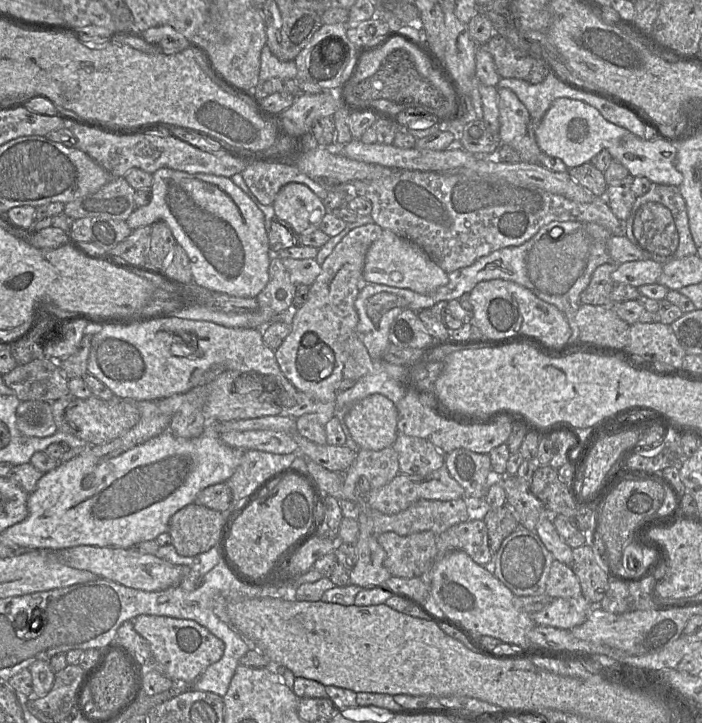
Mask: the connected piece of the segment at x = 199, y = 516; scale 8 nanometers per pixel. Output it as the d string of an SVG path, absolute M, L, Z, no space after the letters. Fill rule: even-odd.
M191 503L169 521L171 545L183 557L197 556L215 547L221 532L223 513Z

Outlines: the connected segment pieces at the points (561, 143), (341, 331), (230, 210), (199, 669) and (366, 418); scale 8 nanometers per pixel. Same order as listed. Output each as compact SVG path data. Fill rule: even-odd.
M565 97L554 100L537 124L535 137L543 153L561 159L568 168L590 162L605 149L634 177L644 176L652 183L675 186L680 186L683 181L683 175L675 166L677 145L673 145L674 140L640 138L607 121L595 107L582 100Z
M376 223L365 224L349 231L321 265L321 273L311 285L307 301L292 310L292 329L275 356L284 376L294 387L317 399L317 412L296 418L299 433L308 440L326 445L327 422L336 416L335 384L343 379L344 342L356 334L359 316L355 301L363 288L366 254L383 229Z
M161 168L155 173L153 173L152 176L152 199L148 205L136 208L127 218L126 223L128 224L130 229L135 230L143 226L151 226L153 223L158 221L165 222L171 229L177 244L182 246L188 255L193 283L210 291L215 291L234 297L256 298L268 283L269 264L272 257L272 253L269 247L268 235L265 229L265 217L262 211L255 205L255 203L250 199L250 197L241 188L239 188L231 180L231 178L228 177L203 173L189 174L183 171L173 170L170 168Z
M139 615L135 617L132 621L132 625L134 630L143 637L149 644L149 647L151 649L152 654L152 665L147 668L155 668L159 671L161 671L165 676L167 676L169 679L171 679L174 684L175 683L194 683L194 681L205 672L205 670L213 663L219 661L223 655L224 652L224 643L220 639L218 639L216 636L214 636L208 629L200 625L194 620L189 619L176 619L172 617L167 616L155 616L155 615Z
M372 394L352 405L342 423L358 449L380 451L397 438L398 410L381 394Z

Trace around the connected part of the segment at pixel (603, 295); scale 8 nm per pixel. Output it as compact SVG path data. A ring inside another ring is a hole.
M606 263L593 272L588 287L581 293L581 304L594 306L610 306L611 292L615 286L611 274L616 270L618 265Z

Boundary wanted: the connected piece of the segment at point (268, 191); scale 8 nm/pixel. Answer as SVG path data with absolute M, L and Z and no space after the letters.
M279 163L249 164L241 173L246 185L263 205L272 205L280 189L288 183L296 182L306 185L321 200L328 191L297 167Z

